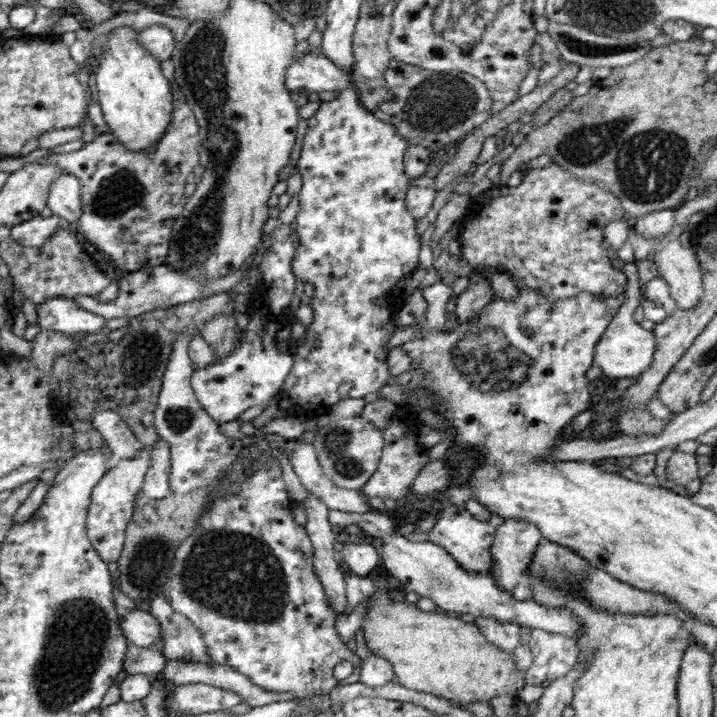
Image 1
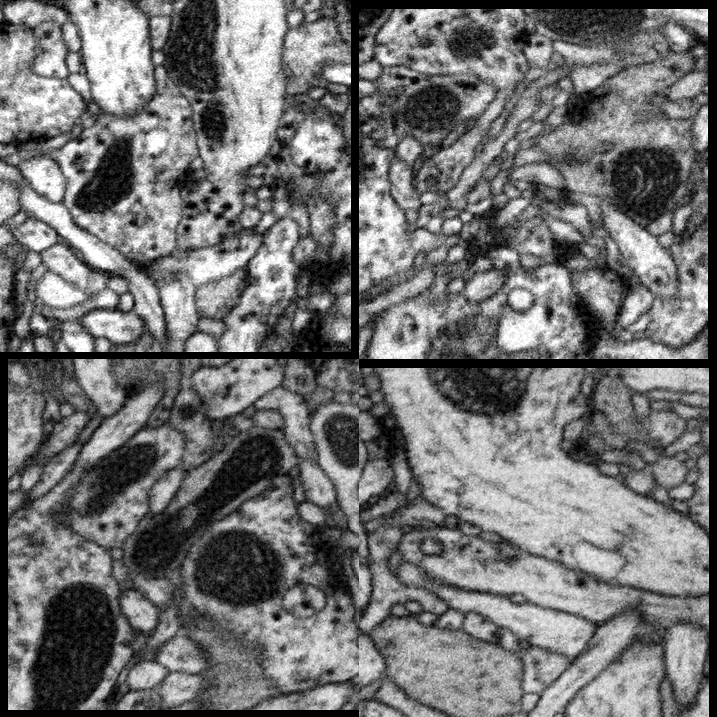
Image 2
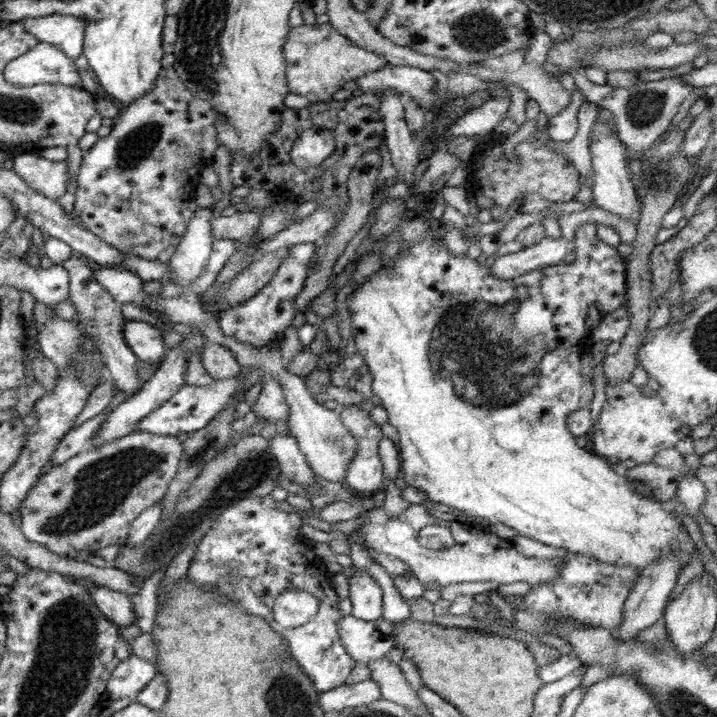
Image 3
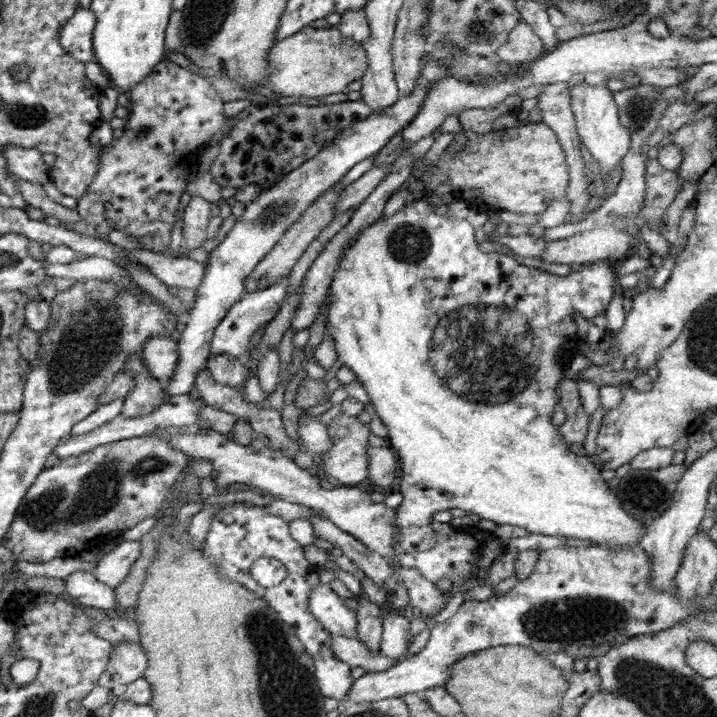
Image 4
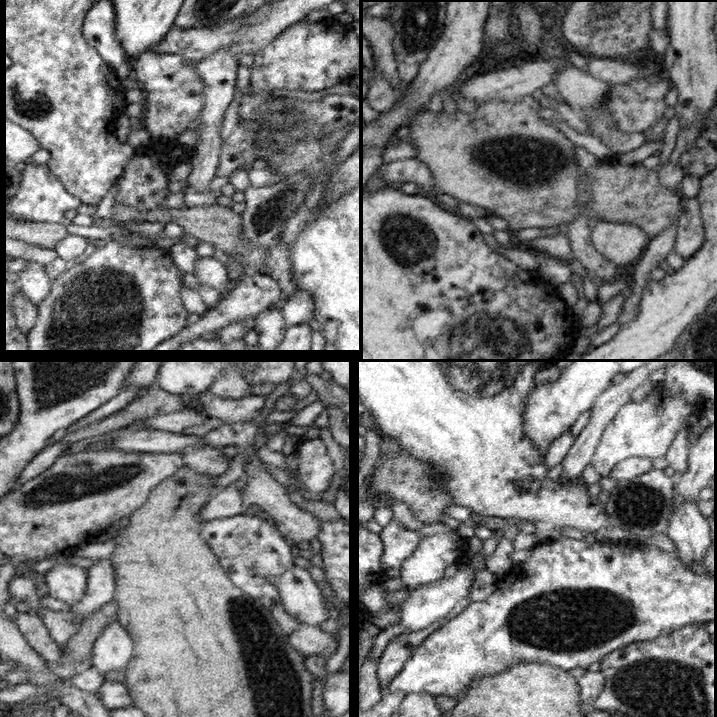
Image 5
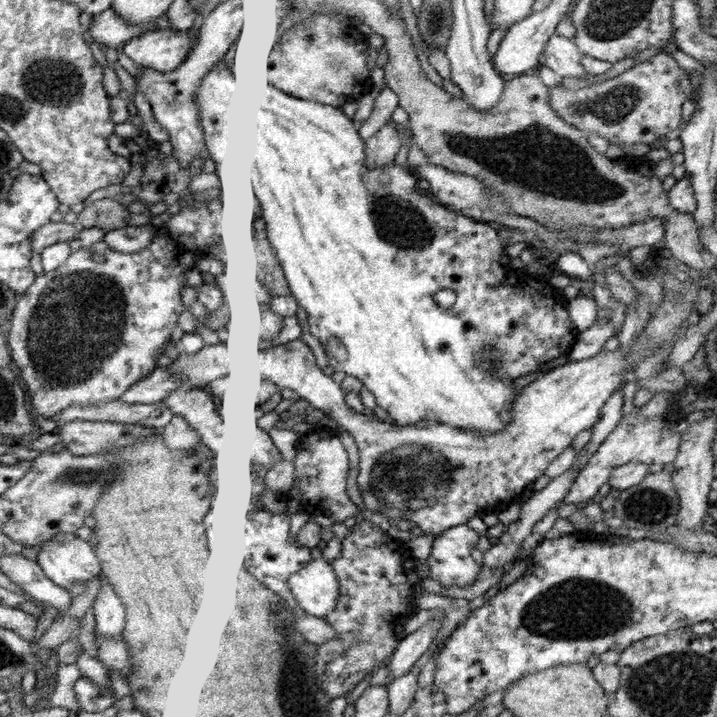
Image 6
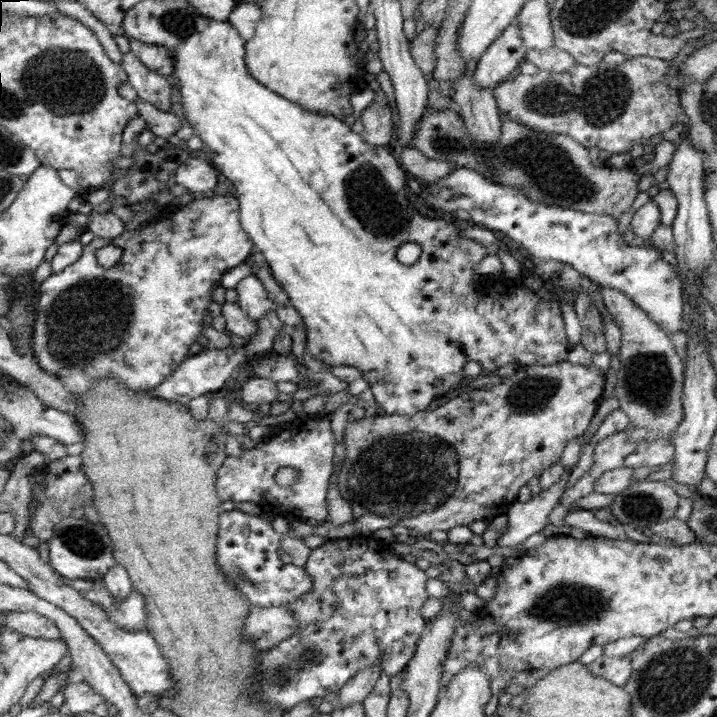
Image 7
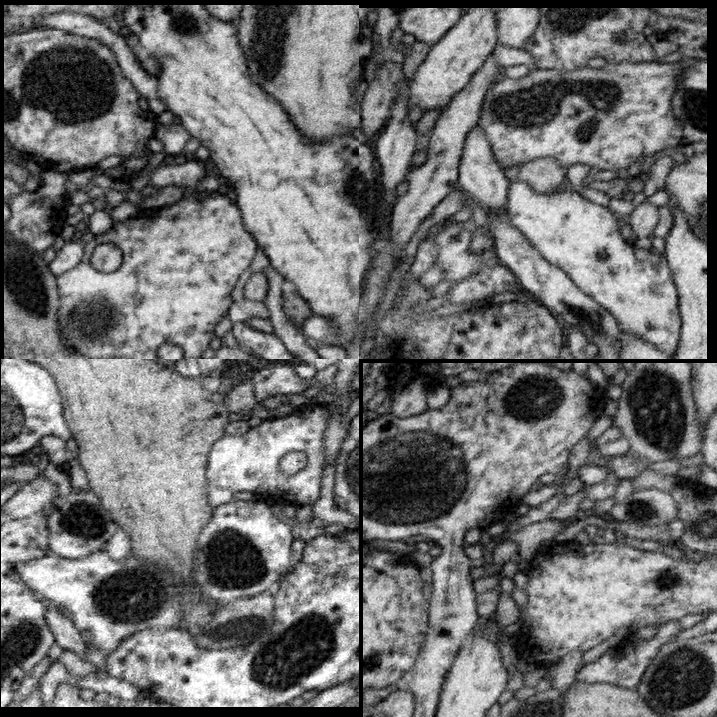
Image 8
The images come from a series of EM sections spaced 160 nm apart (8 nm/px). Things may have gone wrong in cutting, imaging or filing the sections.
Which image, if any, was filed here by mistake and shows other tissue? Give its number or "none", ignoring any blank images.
none

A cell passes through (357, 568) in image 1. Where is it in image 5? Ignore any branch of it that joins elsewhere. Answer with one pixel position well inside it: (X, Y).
(369, 686)

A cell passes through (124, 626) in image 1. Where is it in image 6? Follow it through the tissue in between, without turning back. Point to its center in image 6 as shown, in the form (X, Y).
(67, 560)

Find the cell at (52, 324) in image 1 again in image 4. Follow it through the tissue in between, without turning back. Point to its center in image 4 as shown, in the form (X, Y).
(160, 355)

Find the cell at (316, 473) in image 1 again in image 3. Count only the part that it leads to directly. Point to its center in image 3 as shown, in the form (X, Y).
(272, 404)

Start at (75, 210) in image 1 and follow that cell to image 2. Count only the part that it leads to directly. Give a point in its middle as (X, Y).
(44, 175)

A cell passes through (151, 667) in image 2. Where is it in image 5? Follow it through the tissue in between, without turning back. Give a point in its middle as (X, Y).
(114, 648)

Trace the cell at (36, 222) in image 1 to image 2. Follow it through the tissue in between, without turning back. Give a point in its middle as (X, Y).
(38, 235)

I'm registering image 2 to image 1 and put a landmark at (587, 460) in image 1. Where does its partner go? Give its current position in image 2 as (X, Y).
(579, 469)

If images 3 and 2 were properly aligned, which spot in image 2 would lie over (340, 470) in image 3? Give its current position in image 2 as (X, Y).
(348, 462)

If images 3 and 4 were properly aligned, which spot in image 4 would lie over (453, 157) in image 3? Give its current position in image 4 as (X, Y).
(453, 157)

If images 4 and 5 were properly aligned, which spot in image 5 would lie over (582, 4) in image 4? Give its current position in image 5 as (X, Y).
(586, 6)

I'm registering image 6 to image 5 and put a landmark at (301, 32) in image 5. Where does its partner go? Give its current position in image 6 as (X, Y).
(311, 43)

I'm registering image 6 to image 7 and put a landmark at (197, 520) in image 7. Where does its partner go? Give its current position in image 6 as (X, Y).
(183, 518)

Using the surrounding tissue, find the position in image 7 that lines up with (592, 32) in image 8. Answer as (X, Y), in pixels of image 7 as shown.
(603, 25)

